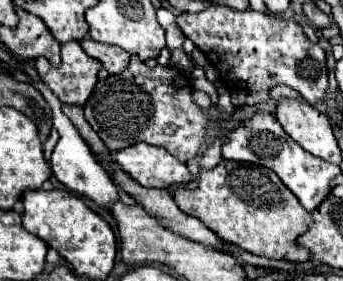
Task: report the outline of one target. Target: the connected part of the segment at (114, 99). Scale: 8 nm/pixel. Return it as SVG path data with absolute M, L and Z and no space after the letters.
M138 56L130 58L122 76L108 76L106 82L96 84L94 94L84 106L84 116L110 152L146 142L166 148L180 162L188 162L206 138L206 118L192 102L190 80L170 66L156 66L152 70Z

